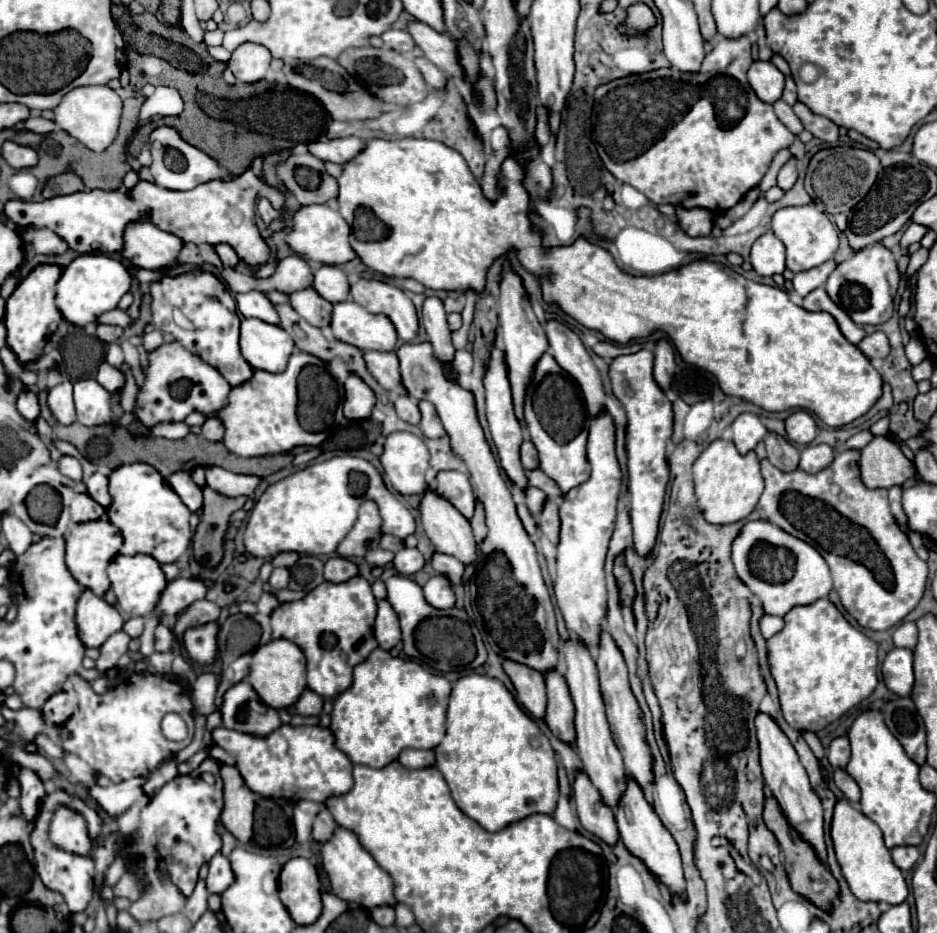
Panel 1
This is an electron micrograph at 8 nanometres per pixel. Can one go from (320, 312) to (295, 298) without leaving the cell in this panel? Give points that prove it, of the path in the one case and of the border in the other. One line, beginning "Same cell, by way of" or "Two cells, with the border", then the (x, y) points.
Same cell, by way of (308, 303)

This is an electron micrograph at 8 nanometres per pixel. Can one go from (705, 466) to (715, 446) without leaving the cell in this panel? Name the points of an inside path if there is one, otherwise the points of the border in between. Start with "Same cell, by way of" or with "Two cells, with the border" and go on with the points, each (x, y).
Same cell, by way of (709, 456)

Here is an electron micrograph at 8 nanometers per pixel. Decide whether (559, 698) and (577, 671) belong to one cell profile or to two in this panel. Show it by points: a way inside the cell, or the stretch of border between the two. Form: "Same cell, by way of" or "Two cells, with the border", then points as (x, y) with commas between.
Two cells, with the border (563, 673), (567, 681), (567, 686), (569, 687), (571, 700), (574, 702), (575, 705), (575, 743), (573, 746)

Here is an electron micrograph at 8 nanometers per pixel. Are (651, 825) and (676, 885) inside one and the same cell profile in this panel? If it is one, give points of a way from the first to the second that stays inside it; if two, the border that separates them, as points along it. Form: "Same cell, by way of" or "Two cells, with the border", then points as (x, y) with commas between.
Same cell, by way of (666, 854)

